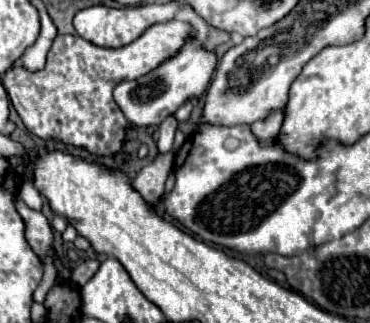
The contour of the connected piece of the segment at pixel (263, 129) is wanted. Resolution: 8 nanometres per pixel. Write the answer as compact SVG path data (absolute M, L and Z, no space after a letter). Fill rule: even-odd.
M277 111L277 113L271 113L267 119L261 119L261 121L253 123L251 131L259 141L273 143L279 129L281 129L281 123L283 123L283 111Z

